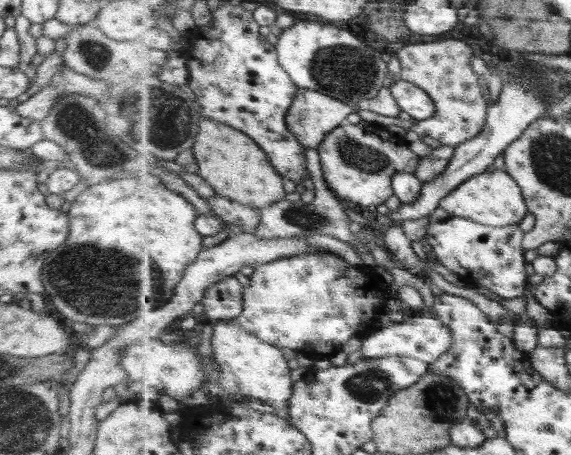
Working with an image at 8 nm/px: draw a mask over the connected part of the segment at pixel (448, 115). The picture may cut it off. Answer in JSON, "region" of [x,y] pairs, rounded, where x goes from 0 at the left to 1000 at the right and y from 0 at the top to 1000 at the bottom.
{"region":[[[774,86],[722,99],[715,95],[695,108],[704,143],[699,171],[739,189],[765,224],[764,253],[753,262],[732,264],[720,281],[737,301],[751,297],[767,305],[774,319],[802,323],[842,297],[851,279],[860,233],[841,189],[841,174],[846,169],[828,156],[828,112],[809,86]]]}

